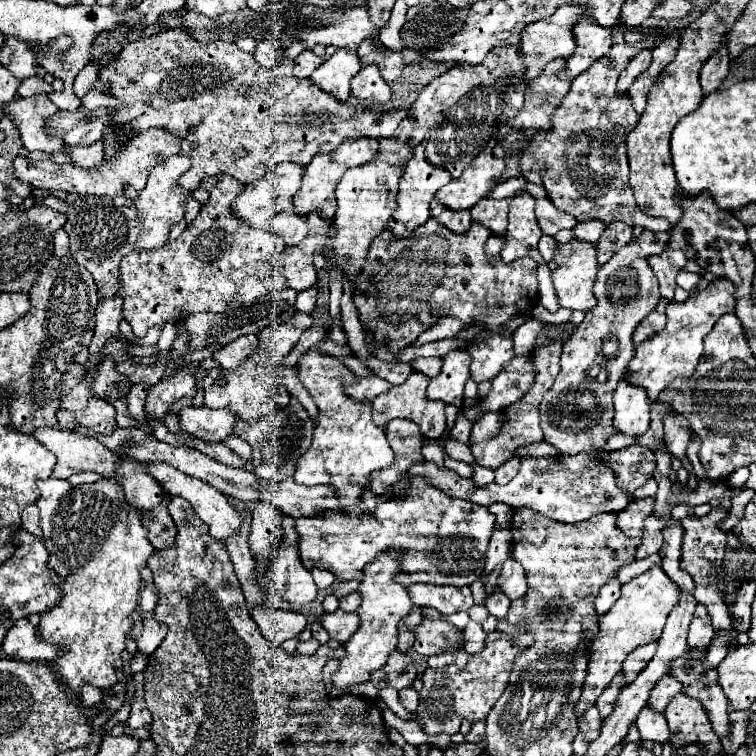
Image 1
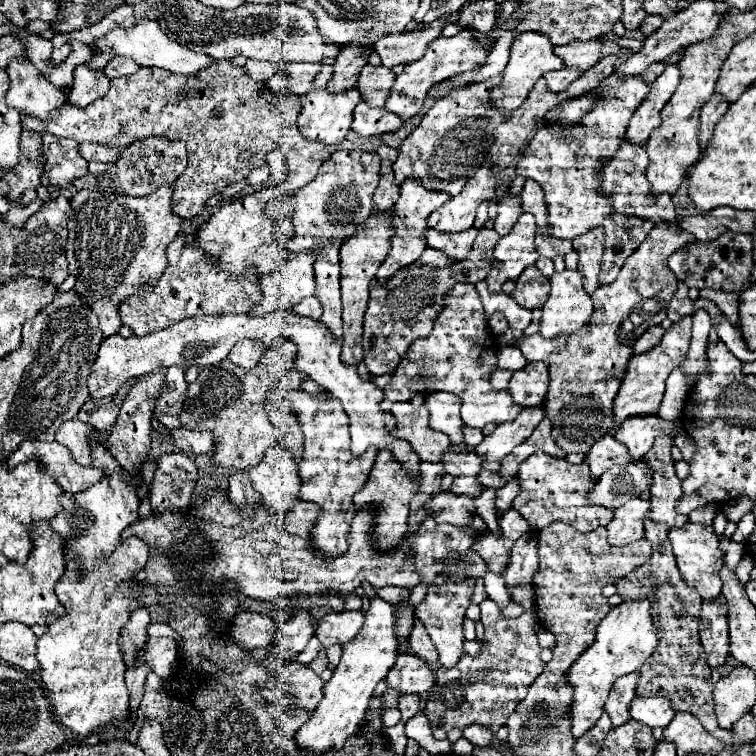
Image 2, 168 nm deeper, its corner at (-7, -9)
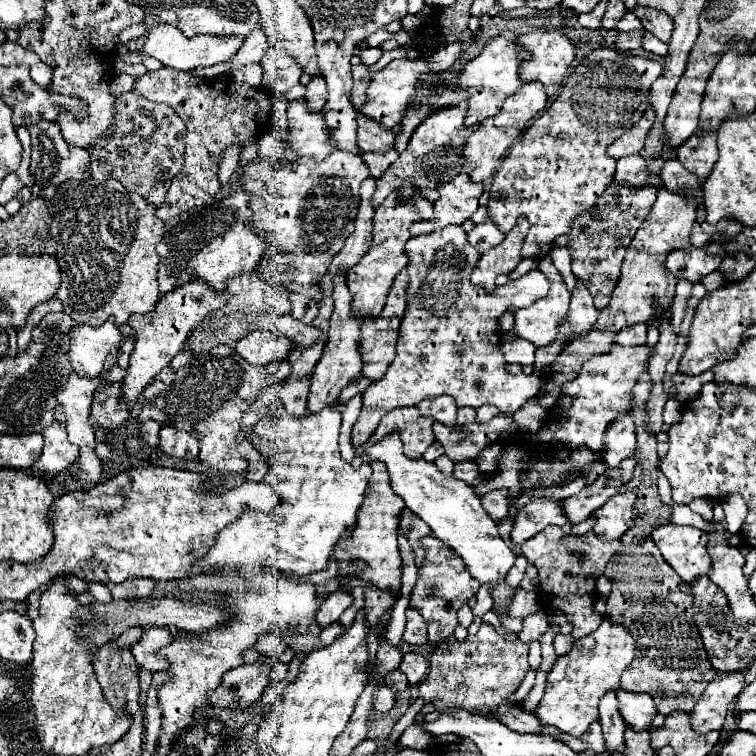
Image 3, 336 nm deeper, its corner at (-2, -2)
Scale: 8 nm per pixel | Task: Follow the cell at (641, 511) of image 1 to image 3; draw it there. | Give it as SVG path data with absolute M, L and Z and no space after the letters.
M621 492L617 496L611 496L599 510L595 510L595 528L593 532L603 538L603 540L619 540L631 526L633 526L633 502L635 502L635 494L633 492Z

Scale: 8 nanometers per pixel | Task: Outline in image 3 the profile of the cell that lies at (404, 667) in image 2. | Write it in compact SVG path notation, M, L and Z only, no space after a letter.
M407 652L401 660L401 666L399 666L399 670L407 674L409 684L419 684L425 678L427 668L429 668L427 658L417 654L417 652Z

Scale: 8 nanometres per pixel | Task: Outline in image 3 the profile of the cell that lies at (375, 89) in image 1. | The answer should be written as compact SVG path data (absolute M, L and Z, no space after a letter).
M363 114L357 116L357 140L359 140L359 150L361 152L379 152L385 154L387 150L393 148L395 136L393 130L385 130L377 122L365 118Z

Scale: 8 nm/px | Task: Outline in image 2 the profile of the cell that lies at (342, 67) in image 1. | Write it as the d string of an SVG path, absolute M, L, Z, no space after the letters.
M326 87L324 89L312 89L310 93L304 95L304 105L298 117L298 127L304 137L308 139L318 139L326 145L338 145L346 139L350 125L352 125L352 115L354 107L360 103L360 91L356 87L350 87L350 91L342 93L330 93Z

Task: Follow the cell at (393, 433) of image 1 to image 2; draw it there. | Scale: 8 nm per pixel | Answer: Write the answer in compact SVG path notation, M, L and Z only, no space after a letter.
M380 451L374 467L370 471L368 483L364 485L362 491L358 491L354 495L354 505L358 509L366 507L366 505L378 505L378 519L376 519L376 529L374 529L374 539L376 539L378 549L392 551L400 543L400 539L406 535L410 499L418 493L418 487L420 487L420 483L416 483L416 487L412 487L412 483L408 483L408 475L404 475L404 471L400 471L400 463L396 463L392 459L390 451Z

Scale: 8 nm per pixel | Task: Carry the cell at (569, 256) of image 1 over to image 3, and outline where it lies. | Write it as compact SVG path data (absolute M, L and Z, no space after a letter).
M551 282L549 294L545 298L535 300L531 306L515 310L515 326L513 334L523 338L537 348L547 346L555 338L557 322L569 310L569 290L565 282Z

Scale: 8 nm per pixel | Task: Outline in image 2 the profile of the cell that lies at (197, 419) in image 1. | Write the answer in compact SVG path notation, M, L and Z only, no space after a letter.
M178 427L172 431L174 445L182 451L190 451L194 455L214 451L214 435L212 431L190 431L186 427Z

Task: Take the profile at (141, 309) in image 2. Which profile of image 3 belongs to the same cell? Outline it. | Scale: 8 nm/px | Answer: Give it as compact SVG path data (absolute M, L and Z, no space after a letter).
M191 280L179 288L175 288L173 292L165 294L159 302L157 308L153 312L147 314L133 314L129 318L129 326L135 330L135 350L131 352L131 360L129 360L129 368L127 368L127 376L123 382L123 402L127 404L129 410L133 410L139 394L143 392L143 388L163 370L171 364L173 356L177 352L183 350L185 340L189 336L189 332L213 310L223 308L225 306L225 292L213 292L211 288L207 288L205 282L201 280Z

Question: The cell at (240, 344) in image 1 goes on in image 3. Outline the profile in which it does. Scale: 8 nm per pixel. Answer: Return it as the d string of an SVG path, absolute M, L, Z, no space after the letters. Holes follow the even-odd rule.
M255 330L255 332L249 332L245 338L241 338L235 344L235 350L249 364L265 366L265 364L273 364L277 360L287 360L287 356L293 348L291 348L291 344L287 344L287 338L281 334L267 332L267 330ZM247 342L249 342L249 346L245 346Z

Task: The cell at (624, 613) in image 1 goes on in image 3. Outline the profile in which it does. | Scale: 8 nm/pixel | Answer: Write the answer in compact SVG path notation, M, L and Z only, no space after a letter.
M603 618L601 626L589 636L573 644L571 652L561 656L547 676L545 694L535 710L537 718L545 726L555 726L569 736L581 736L597 720L597 704L611 688L619 688L621 672L635 658L637 646L625 626L615 626L609 618Z

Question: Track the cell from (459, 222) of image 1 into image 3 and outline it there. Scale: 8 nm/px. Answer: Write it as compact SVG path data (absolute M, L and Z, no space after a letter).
M447 226L439 232L431 232L425 236L411 238L405 244L405 256L409 258L409 284L407 284L407 308L401 320L399 328L399 340L397 340L397 356L389 364L385 376L371 384L363 394L363 406L361 416L353 426L353 438L351 442L355 446L361 446L369 440L369 436L375 432L379 420L391 412L393 408L405 408L405 406L417 406L427 396L441 396L449 394L455 398L457 406L471 406L479 408L481 404L495 404L501 412L513 414L517 412L529 398L535 398L541 388L541 376L539 374L509 374L505 370L505 356L499 350L501 334L499 334L499 318L509 306L529 306L531 300L537 300L547 294L549 280L539 268L533 268L529 274L525 274L519 280L513 280L495 292L485 292L479 286L473 286L469 282L471 272L475 270L475 264L479 262L479 252L475 246L469 244L467 234L461 226Z

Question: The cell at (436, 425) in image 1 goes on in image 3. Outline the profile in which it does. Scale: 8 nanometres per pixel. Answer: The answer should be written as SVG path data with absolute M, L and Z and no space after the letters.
M395 408L383 416L371 440L383 440L383 436L399 432L403 442L403 454L407 454L411 460L417 460L435 442L431 424L433 420L423 418L417 408Z

